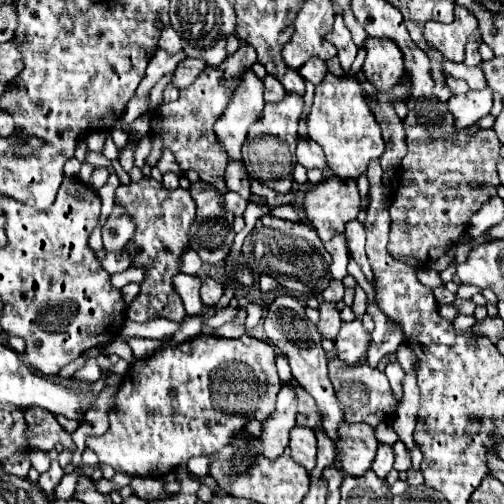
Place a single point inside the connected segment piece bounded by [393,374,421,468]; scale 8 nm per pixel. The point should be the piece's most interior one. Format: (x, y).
(407, 412)

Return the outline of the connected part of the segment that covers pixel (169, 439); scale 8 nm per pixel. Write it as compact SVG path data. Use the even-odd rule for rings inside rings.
M199 334L179 346L165 346L155 356L137 360L129 366L109 412L109 430L103 436L87 438L87 446L99 456L99 462L109 464L115 472L131 476L165 476L191 456L217 454L231 442L233 432L241 430L249 420L259 418L263 422L273 412L281 388L275 360L275 348L269 342L251 338L249 334L233 340ZM169 388L177 390L179 404L175 408L169 402Z

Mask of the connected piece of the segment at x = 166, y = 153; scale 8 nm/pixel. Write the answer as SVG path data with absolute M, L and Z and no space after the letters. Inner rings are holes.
M163 148L163 156L159 158L159 164L157 164L157 168L159 168L163 174L165 174L165 172L183 174L183 170L179 168L179 164L177 164L177 160L175 160L173 152L171 152L171 150L165 150L165 148Z

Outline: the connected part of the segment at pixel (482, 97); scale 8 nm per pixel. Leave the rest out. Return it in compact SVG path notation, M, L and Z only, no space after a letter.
M485 86L479 92L469 90L467 94L451 96L447 106L449 106L449 112L455 116L457 128L467 128L491 112L493 88Z

